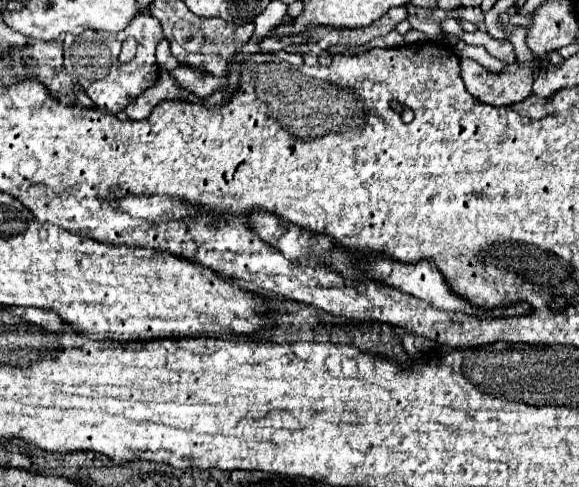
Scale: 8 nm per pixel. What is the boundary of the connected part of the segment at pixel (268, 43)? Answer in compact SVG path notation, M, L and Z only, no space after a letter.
M266 35L266 37L260 41L260 47L262 47L262 51L266 51L266 53L278 53L278 51L284 49L286 41L288 41L288 39L272 39L270 35Z

